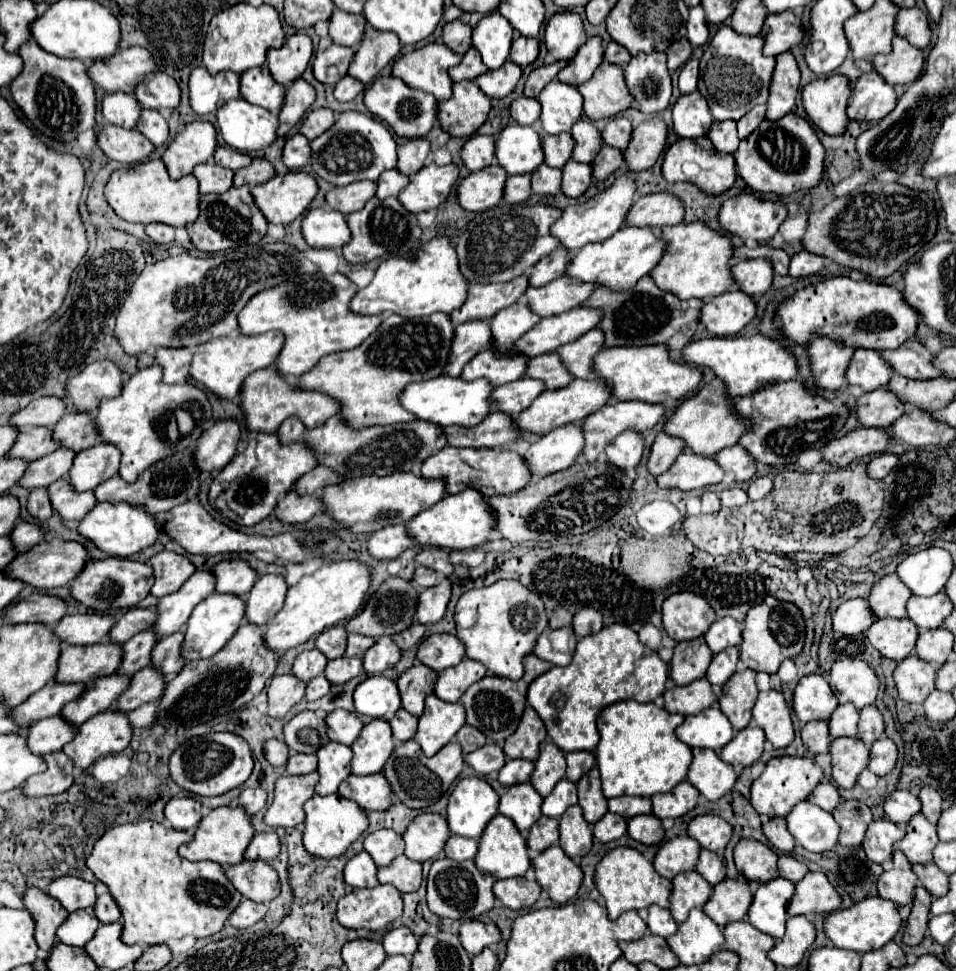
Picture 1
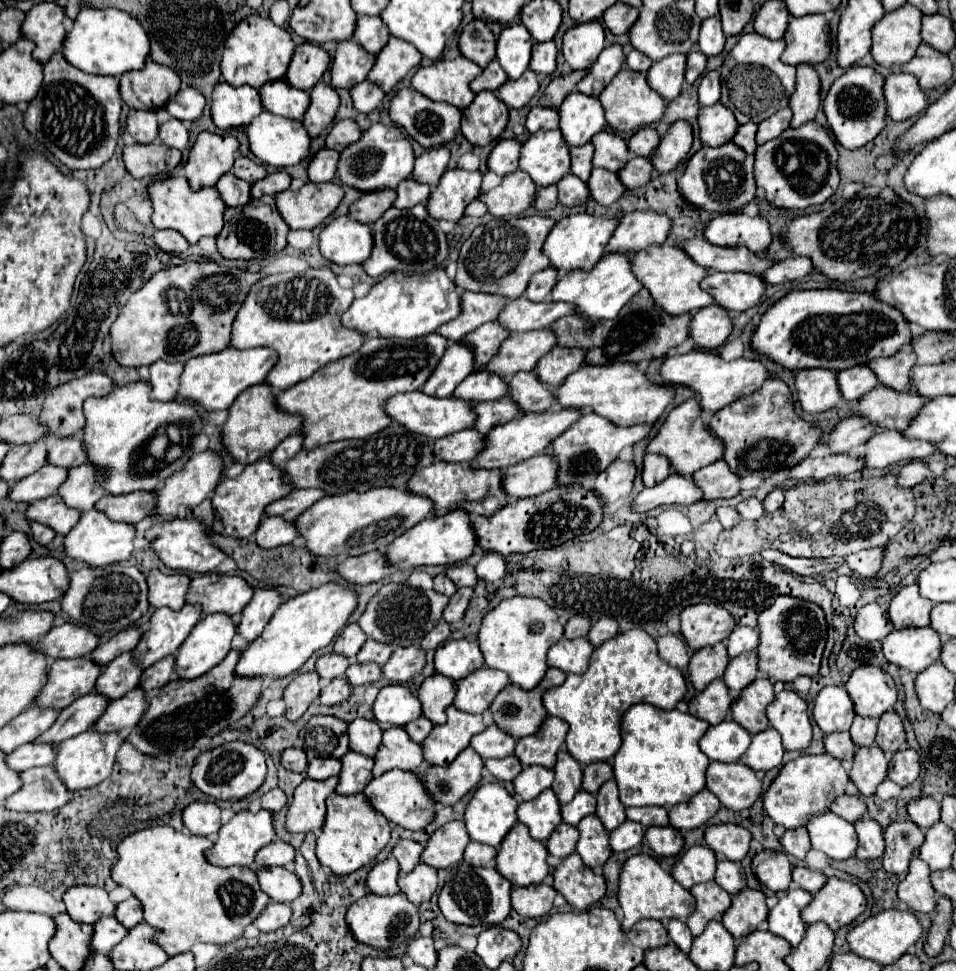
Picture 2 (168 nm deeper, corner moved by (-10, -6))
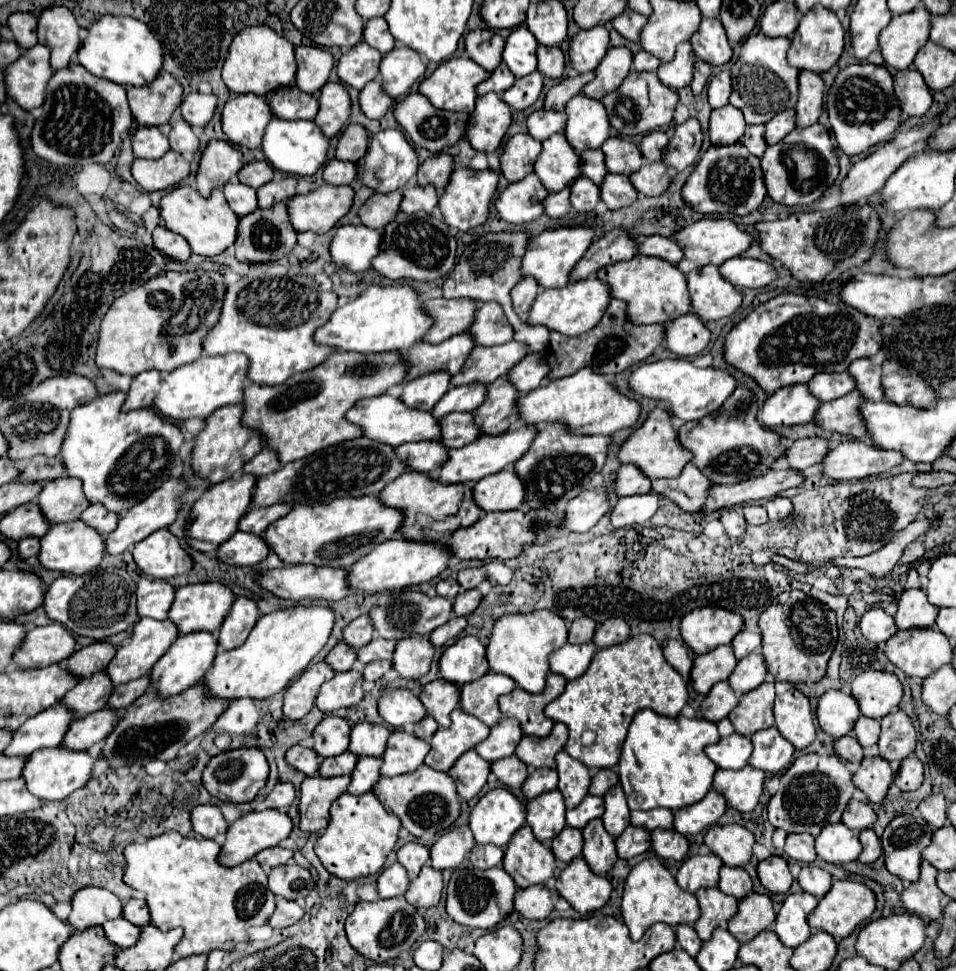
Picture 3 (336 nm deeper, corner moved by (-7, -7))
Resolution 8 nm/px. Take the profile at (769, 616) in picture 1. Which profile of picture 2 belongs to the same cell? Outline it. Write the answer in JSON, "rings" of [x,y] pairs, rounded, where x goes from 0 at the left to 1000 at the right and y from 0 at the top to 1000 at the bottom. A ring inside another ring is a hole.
{"rings":[[[814,614],[812,620],[793,634],[795,665],[793,690],[816,702],[828,702],[833,696],[851,696],[858,688],[858,678],[864,663],[862,630],[849,622],[828,614]]]}

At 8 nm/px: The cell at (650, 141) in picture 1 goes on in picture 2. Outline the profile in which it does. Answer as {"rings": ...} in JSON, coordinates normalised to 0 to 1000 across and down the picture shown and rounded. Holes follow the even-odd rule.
{"rings":[[[715,124],[705,126],[690,142],[690,148],[680,161],[684,175],[692,179],[707,173],[707,169],[720,161],[722,150],[724,150],[724,130]]]}

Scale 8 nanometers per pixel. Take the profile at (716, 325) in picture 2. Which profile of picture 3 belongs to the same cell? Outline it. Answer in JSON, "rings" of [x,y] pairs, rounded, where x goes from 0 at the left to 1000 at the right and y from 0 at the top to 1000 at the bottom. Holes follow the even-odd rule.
{"rings":[[[725,322],[712,324],[700,333],[696,333],[696,357],[712,368],[727,368],[731,366],[742,349],[744,343],[737,333],[731,331]]]}

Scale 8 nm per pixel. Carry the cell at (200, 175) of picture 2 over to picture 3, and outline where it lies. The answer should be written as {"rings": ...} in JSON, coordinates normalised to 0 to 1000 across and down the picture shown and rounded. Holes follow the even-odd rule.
{"rings":[[[221,145],[210,160],[206,176],[206,197],[219,203],[223,195],[235,193],[254,172],[254,160],[242,147]]]}

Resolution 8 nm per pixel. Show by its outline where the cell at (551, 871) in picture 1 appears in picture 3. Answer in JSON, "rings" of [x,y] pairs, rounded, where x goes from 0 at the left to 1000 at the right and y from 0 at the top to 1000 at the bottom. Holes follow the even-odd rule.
{"rings":[[[604,883],[591,897],[587,897],[587,903],[583,903],[583,918],[601,938],[614,942],[637,928],[639,909],[635,903],[622,901],[610,883]]]}

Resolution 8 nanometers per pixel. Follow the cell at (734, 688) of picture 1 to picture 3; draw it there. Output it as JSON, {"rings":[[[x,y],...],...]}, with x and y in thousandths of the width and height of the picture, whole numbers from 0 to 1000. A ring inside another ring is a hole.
{"rings":[[[806,701],[779,714],[773,726],[763,734],[763,743],[767,745],[769,753],[773,757],[786,759],[792,753],[806,749],[809,747],[809,720],[811,720],[811,708]]]}

